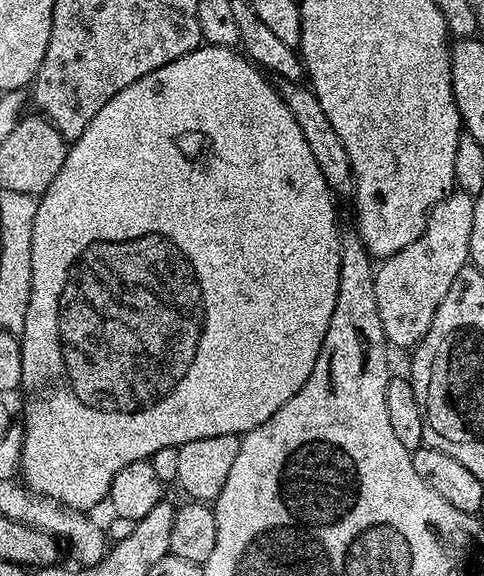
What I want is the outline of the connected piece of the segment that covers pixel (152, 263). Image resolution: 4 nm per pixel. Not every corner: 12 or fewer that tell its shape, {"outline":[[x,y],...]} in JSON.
{"outline":[[236,48],[39,197],[29,492],[87,513],[310,378],[340,238]]}

